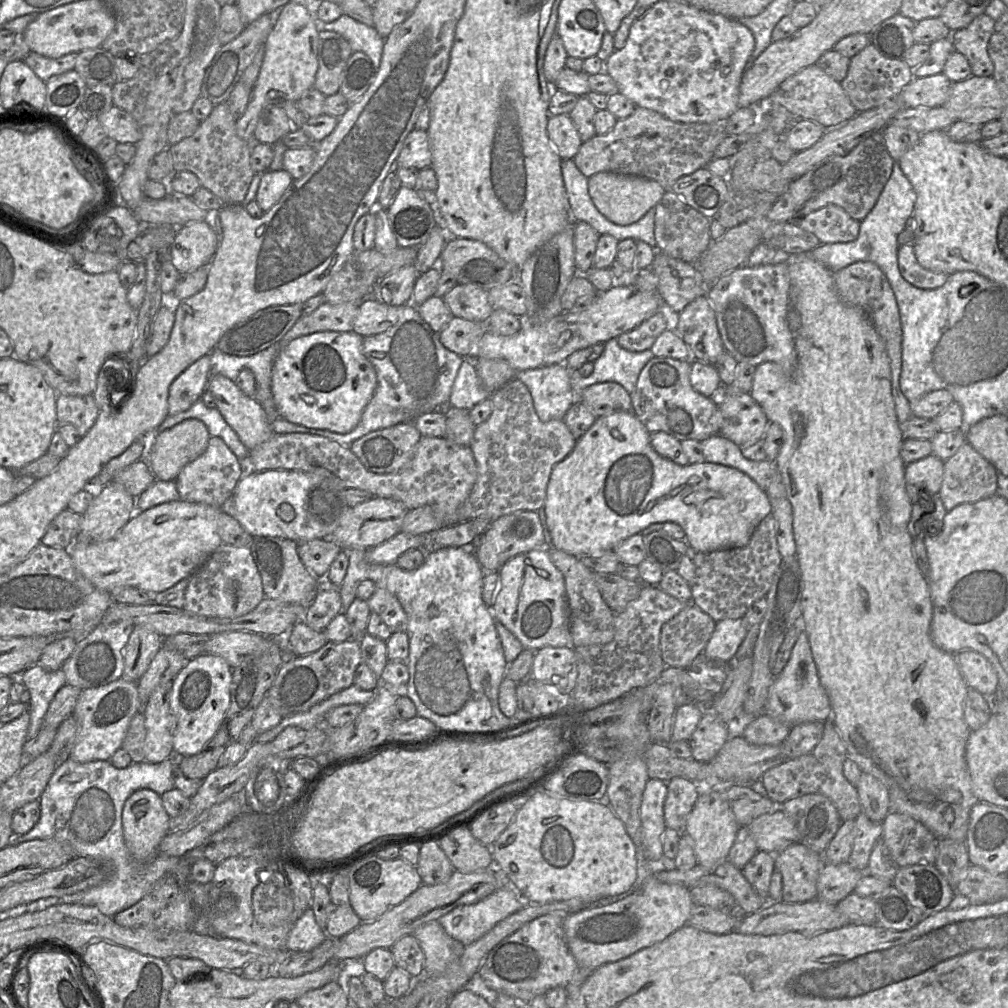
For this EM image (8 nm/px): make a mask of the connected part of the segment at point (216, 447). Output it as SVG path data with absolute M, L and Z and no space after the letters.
M211 436L205 452L186 464L174 480L180 499L221 508L244 476L245 465L247 459L241 461L221 437Z

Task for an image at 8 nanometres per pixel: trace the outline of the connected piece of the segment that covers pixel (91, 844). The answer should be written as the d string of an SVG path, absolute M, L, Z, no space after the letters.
M172 757L155 764L132 762L124 769L114 767L110 760L78 763L68 758L56 767L38 799L41 809L38 822L29 832L21 836L15 835L10 845L30 840L53 839L69 843L76 857L88 857L106 863L110 869L102 884L58 898L61 903L94 906L112 918L140 901L161 878L171 875L191 898L195 910L192 930L201 935L215 936L210 926L209 884L191 879L191 863L184 857L163 855L158 855L149 863L137 863L125 843L122 811L128 797L139 789L150 789L162 795L174 788Z

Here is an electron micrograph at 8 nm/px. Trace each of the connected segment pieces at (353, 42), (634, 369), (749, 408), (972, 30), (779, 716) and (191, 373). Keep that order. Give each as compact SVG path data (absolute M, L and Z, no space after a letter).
M347 14L328 23L318 23L318 31L328 30L341 34L349 42L353 52L361 51L370 57L373 65L378 69L385 39L381 37L374 27L356 21Z
M610 339L604 343L603 353L593 362L591 375L582 377L578 372L570 371L571 387L577 399L585 388L604 382L617 383L631 394L641 370L653 357L651 350L631 352L621 348L617 339Z
M724 387L710 396L721 415L719 434L745 449L762 439L769 420L750 393L725 394Z
M987 14L977 16L967 27L952 31L953 49L967 59L973 76L992 76L994 64L987 51L996 20Z
M798 634L790 658L769 688L764 713L790 727L813 721L831 721L832 708L829 697L820 683L807 634Z
M205 355L191 364L171 384L168 396L168 415L189 409L207 389L211 376L211 358Z

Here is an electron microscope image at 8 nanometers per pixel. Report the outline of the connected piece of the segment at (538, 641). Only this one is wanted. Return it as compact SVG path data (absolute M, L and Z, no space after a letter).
M546 548L514 556L503 564L499 575L500 586L491 611L495 620L512 632L524 649L572 647L564 577L552 563Z

